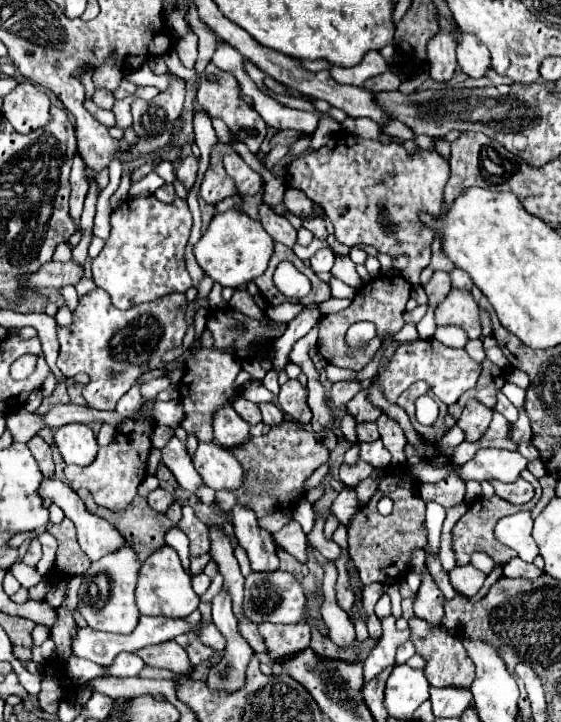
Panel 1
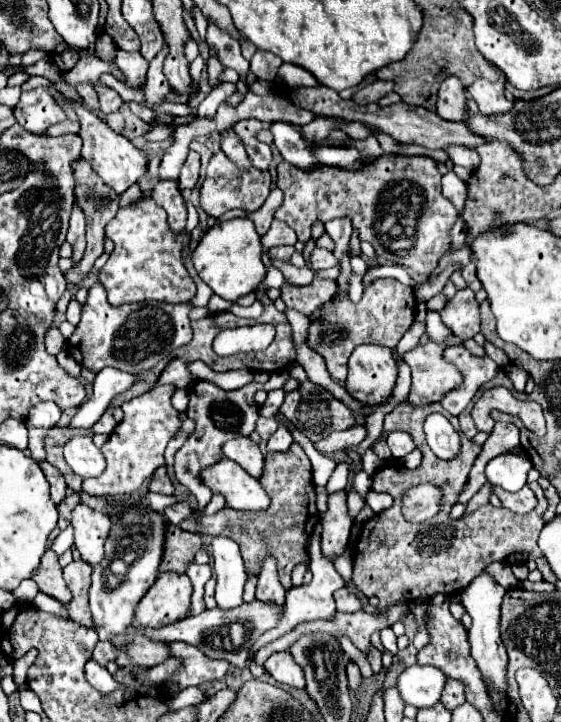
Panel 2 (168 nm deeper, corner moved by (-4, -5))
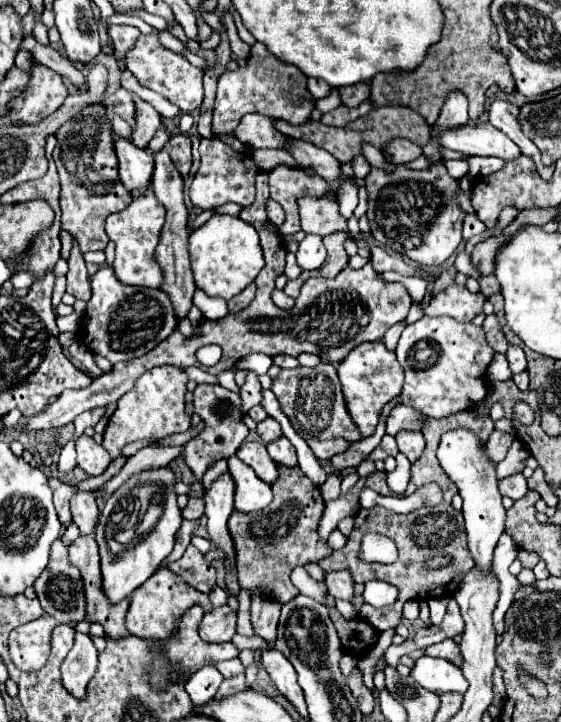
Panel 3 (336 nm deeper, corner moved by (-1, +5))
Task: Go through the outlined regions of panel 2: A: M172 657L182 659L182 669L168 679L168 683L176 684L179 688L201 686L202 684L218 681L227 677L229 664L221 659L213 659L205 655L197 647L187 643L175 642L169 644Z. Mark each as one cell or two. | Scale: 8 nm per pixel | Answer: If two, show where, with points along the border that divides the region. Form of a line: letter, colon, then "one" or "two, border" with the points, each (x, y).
A: one

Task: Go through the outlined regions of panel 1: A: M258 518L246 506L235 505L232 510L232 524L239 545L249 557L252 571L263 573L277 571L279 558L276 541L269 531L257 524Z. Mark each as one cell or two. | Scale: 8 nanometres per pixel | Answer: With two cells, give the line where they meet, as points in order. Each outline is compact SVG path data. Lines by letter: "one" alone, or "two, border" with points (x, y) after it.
A: one

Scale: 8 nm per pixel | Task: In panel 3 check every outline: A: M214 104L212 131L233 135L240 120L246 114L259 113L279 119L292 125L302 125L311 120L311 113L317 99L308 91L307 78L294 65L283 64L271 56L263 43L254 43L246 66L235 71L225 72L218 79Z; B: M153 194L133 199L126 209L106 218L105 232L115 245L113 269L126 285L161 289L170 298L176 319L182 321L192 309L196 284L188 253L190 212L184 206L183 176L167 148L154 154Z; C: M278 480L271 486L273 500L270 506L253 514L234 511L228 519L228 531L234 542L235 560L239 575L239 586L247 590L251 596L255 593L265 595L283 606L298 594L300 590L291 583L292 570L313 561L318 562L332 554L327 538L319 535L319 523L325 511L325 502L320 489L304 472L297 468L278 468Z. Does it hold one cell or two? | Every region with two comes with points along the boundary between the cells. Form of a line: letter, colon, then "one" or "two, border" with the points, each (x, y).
A: one
B: two, border (152, 194), (165, 211), (159, 241), (153, 251), (153, 260), (161, 269), (159, 288)
C: one

